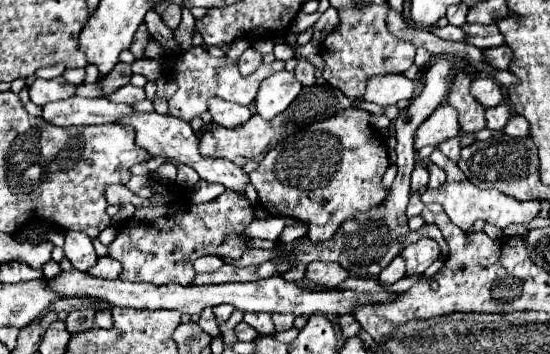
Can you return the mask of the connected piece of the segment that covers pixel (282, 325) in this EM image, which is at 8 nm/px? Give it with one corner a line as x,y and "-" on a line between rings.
276,313
276,315
272,315
272,319
274,319
276,331
286,331
286,329
292,329
292,327
294,327
296,315
290,315
290,313

